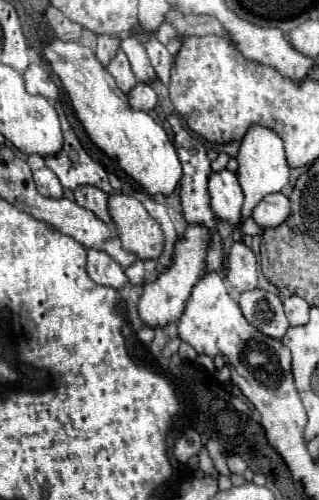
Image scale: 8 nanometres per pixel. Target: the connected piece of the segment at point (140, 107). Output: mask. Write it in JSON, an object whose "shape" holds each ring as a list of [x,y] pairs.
{"shape":[[[138,83],[128,93],[128,101],[130,101],[130,107],[136,109],[136,111],[152,111],[158,103],[156,93],[152,91],[152,87],[148,83]]]}

